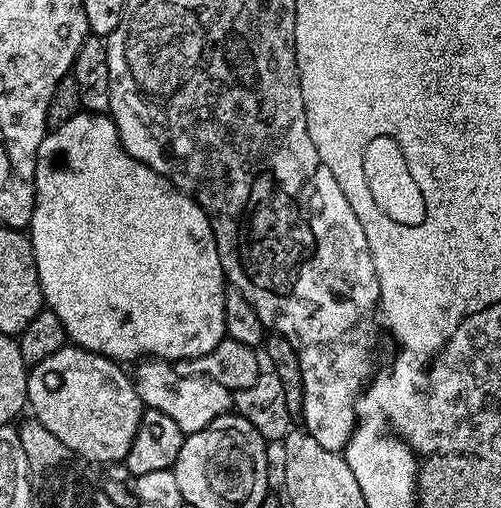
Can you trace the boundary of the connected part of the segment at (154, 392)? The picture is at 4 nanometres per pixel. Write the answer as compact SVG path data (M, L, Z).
M157 358L143 359L138 366L138 369L133 369L132 379L143 405L168 414L168 418L172 418L172 422L180 426L183 434L204 430L204 426L208 426L215 418L225 416L231 411L231 389L220 386L220 382L211 380L202 374L181 376L174 369L177 367L173 363Z

